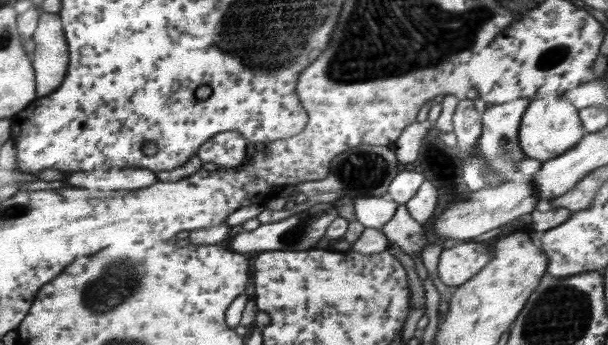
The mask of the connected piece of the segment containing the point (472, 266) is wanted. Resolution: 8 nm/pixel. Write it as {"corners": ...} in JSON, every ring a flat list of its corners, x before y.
{"corners":[[462,243,452,249,444,249,439,256,438,277,448,287,463,286,475,278,492,258,480,243]]}

